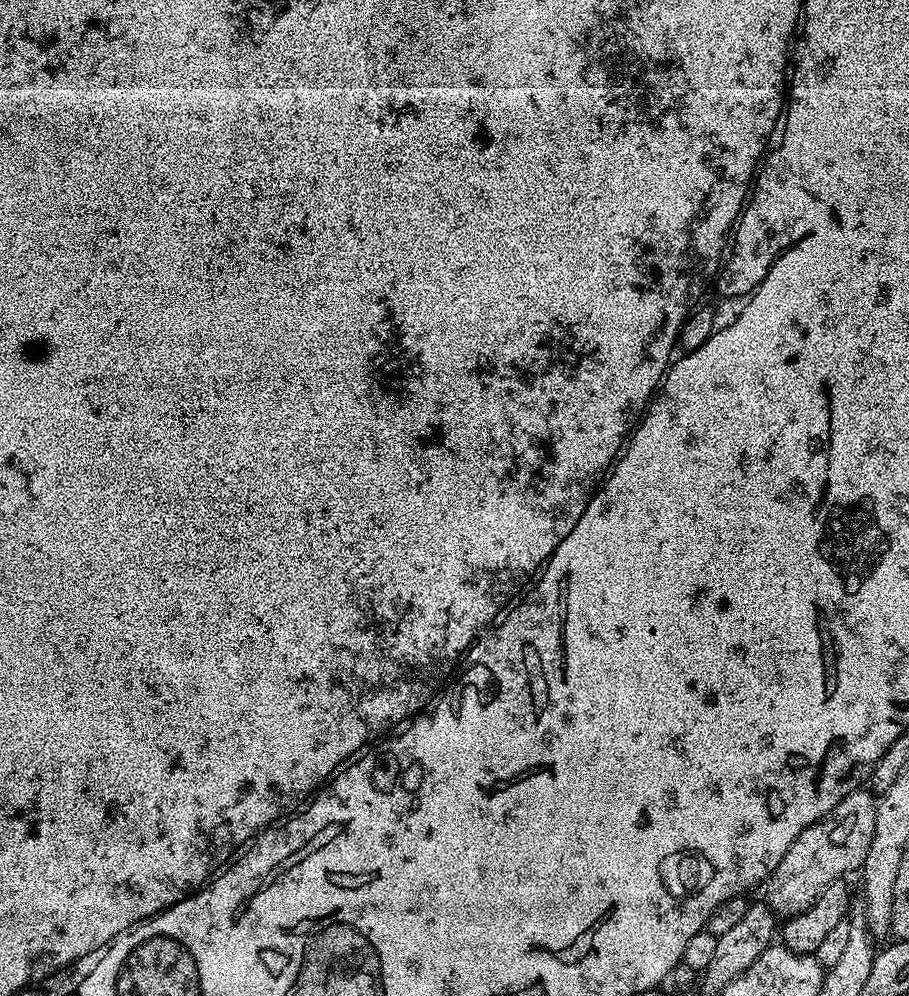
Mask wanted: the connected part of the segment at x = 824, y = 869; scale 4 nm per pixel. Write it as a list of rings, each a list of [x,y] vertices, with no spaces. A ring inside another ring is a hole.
[[[861,786],[855,792],[846,794],[838,806],[818,823],[811,824],[798,838],[794,838],[794,846],[786,850],[786,858],[778,862],[778,866],[766,881],[768,897],[766,903],[777,917],[787,918],[802,914],[834,882],[844,880],[847,872],[863,869],[864,859],[870,850],[870,842],[874,838],[874,818],[876,817],[877,797],[867,787]]]

